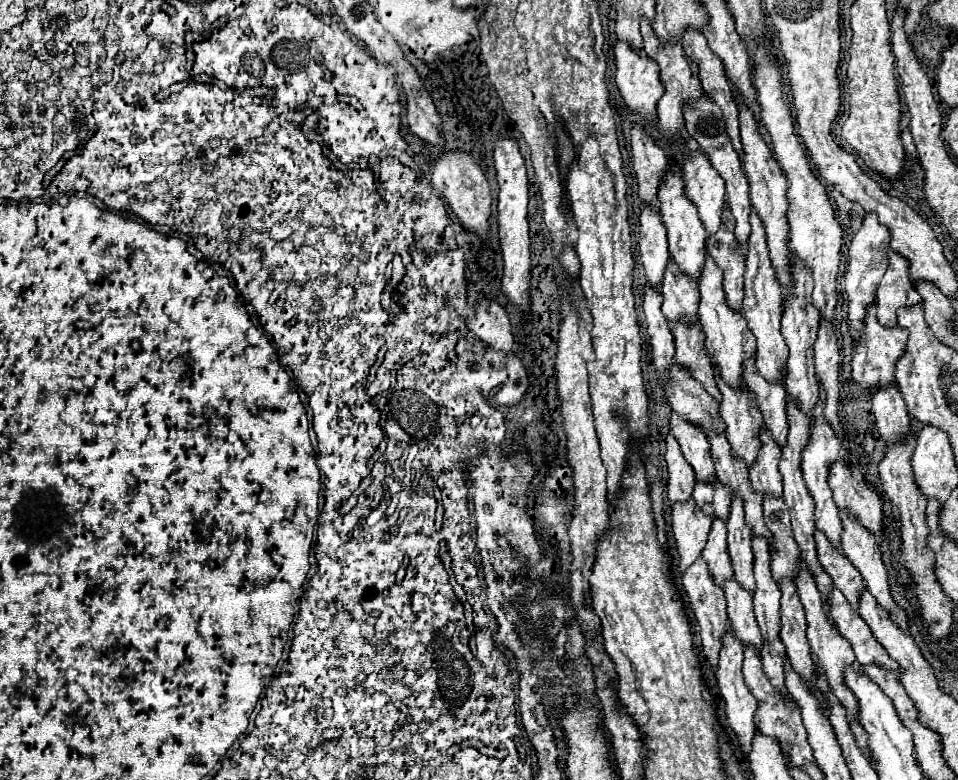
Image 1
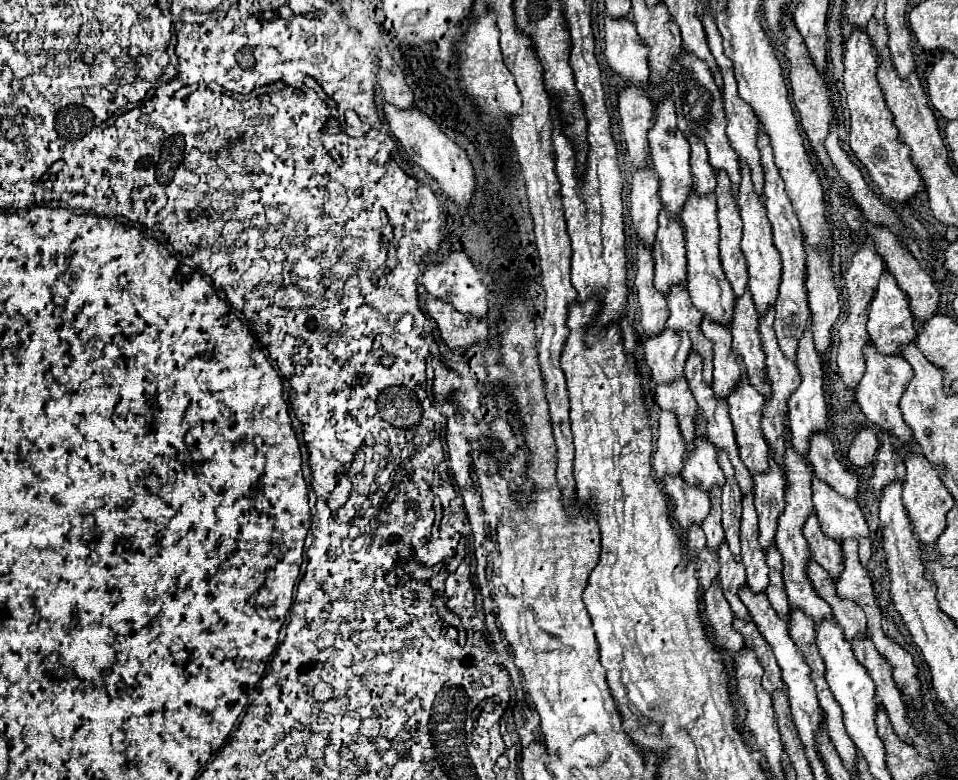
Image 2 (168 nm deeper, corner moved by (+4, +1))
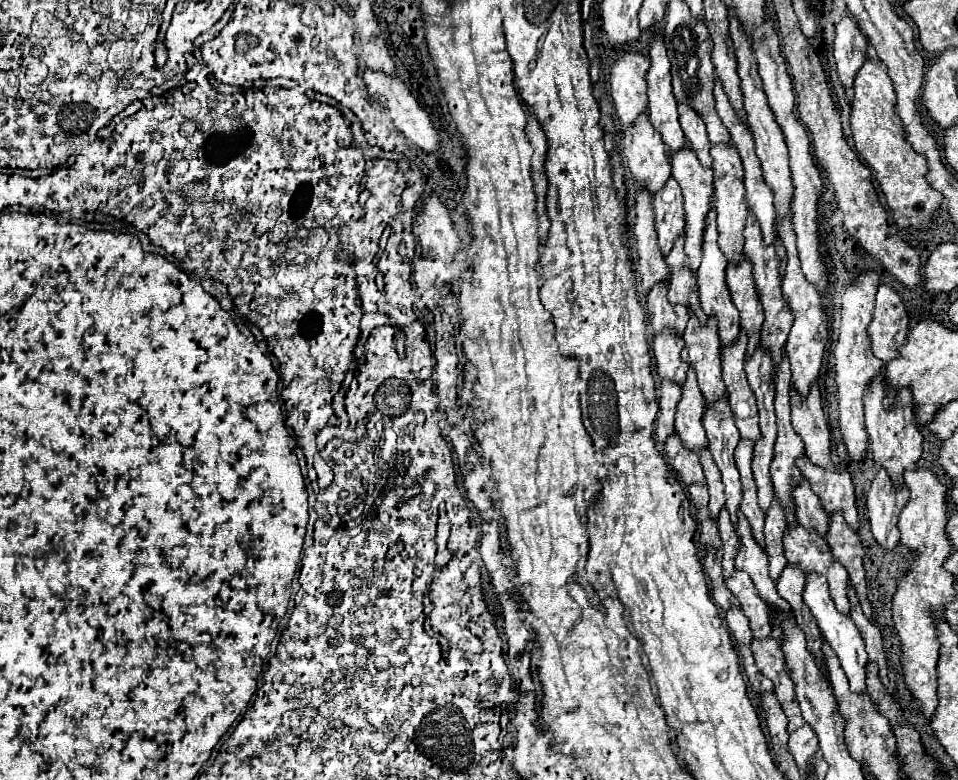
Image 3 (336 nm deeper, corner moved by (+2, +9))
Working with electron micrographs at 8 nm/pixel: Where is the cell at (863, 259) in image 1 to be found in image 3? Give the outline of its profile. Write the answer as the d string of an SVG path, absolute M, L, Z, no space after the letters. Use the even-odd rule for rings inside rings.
M875 271L861 273L855 283L843 295L843 311L841 311L841 327L839 341L835 347L835 371L837 371L837 393L839 393L839 427L843 433L843 441L853 461L861 461L867 449L867 431L863 421L863 389L871 377L879 373L883 361L871 353L871 339L867 335L867 327L873 319L873 299L879 287L879 275Z

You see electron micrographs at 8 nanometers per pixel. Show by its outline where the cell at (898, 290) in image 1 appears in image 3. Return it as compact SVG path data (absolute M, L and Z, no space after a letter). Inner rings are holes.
M879 285L873 321L869 325L869 337L873 355L881 361L897 357L899 347L905 345L909 335L907 309L891 285Z

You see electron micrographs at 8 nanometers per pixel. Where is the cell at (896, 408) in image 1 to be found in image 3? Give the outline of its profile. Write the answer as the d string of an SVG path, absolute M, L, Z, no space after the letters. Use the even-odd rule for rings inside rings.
M881 467L867 493L867 511L873 537L887 549L893 549L899 543L897 519L905 499L909 499L907 485L893 485L887 471Z

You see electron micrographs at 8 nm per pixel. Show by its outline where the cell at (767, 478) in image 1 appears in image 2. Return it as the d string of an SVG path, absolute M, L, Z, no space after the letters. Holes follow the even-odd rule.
M743 375L743 383L739 383L739 391L735 391L735 395L727 397L729 401L729 415L733 421L733 429L735 429L735 441L739 447L739 457L745 463L745 467L751 473L763 473L767 471L767 441L763 439L763 431L761 431L761 409L763 409L763 395L759 395L759 391L755 391L749 383L747 377Z

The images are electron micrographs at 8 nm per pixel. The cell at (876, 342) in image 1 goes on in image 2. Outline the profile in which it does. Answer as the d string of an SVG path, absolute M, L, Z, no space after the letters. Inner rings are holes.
M869 343L865 347L865 357L867 357L867 369L865 369L863 379L857 385L855 399L861 407L861 411L865 413L865 417L873 425L891 433L901 445L909 445L913 441L913 435L911 435L911 429L907 427L907 423L903 421L903 415L899 409L899 399L901 399L907 383L913 379L913 367L901 355L879 355L875 351L875 347Z

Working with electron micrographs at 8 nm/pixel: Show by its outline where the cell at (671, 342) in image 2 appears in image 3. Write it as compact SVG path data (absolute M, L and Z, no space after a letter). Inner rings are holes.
M655 287L653 291L649 291L647 313L653 337L665 327L673 327L679 335L683 335L689 321L689 311L685 311L685 307L671 307L671 303L667 301L667 287Z

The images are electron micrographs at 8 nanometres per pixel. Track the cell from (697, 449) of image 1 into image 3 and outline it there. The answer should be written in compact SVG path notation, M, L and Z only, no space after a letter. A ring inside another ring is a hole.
M657 335L653 341L653 353L655 353L655 363L657 363L657 373L661 379L669 379L677 385L685 383L689 365L681 361L679 353L683 349L683 339L677 339L677 335Z

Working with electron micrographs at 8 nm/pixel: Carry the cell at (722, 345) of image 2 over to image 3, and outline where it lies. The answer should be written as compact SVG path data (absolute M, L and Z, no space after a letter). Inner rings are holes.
M711 207L711 211L709 211L709 223L705 227L703 261L701 261L701 267L699 267L699 273L697 273L699 301L701 301L701 309L705 311L705 315L711 317L711 319L717 319L717 323L719 323L721 345L723 347L729 347L729 345L733 345L739 339L741 329L739 329L737 309L733 307L731 297L729 297L729 291L727 291L727 285L725 285L725 267L727 267L727 259L725 259L725 255L721 253L721 249L717 245L717 225L715 225L715 213L713 213L713 207Z

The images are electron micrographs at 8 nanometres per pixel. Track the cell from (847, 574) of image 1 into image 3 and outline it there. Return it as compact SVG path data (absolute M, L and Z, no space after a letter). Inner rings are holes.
M801 479L799 487L795 487L793 503L795 503L799 525L817 531L821 537L827 537L829 515L825 515L825 511L821 511L821 503L819 503L817 495L813 495L813 491L811 491L809 483L805 483L805 479Z

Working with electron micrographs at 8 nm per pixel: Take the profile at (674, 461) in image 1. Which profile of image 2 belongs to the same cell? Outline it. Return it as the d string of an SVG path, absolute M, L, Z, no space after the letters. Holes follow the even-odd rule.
M661 411L659 415L659 435L657 435L657 449L653 455L653 469L659 479L665 473L679 475L683 469L683 455L685 443L679 431L679 423L671 411Z

